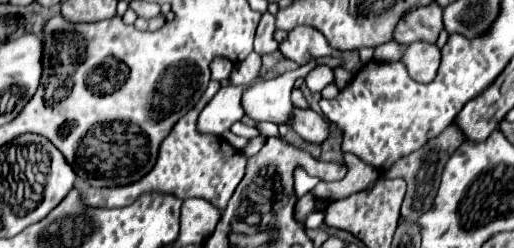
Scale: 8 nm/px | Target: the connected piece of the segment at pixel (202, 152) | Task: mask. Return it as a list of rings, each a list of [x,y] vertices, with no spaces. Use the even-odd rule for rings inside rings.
[[[215,80],[209,82],[201,100],[173,126],[171,134],[163,140],[161,150],[159,150],[159,164],[155,164],[155,168],[143,180],[139,180],[139,184],[131,184],[127,188],[105,188],[103,190],[103,188],[91,188],[89,184],[83,184],[83,180],[77,180],[75,186],[83,192],[83,202],[91,206],[117,208],[117,206],[133,204],[145,192],[163,192],[163,194],[173,194],[181,200],[203,198],[223,210],[245,174],[247,158],[243,156],[243,152],[239,154],[231,144],[227,144],[221,136],[211,136],[211,134],[203,134],[197,130],[199,112],[217,94],[219,88],[221,88],[219,82]]]

